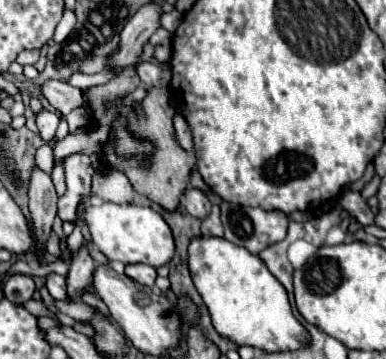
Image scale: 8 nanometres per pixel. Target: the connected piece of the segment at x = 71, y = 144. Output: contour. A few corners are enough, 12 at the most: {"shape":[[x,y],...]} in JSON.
{"shape":[[108,130],[68,134],[52,144],[52,182],[62,196],[64,162],[72,154],[96,154]]}

